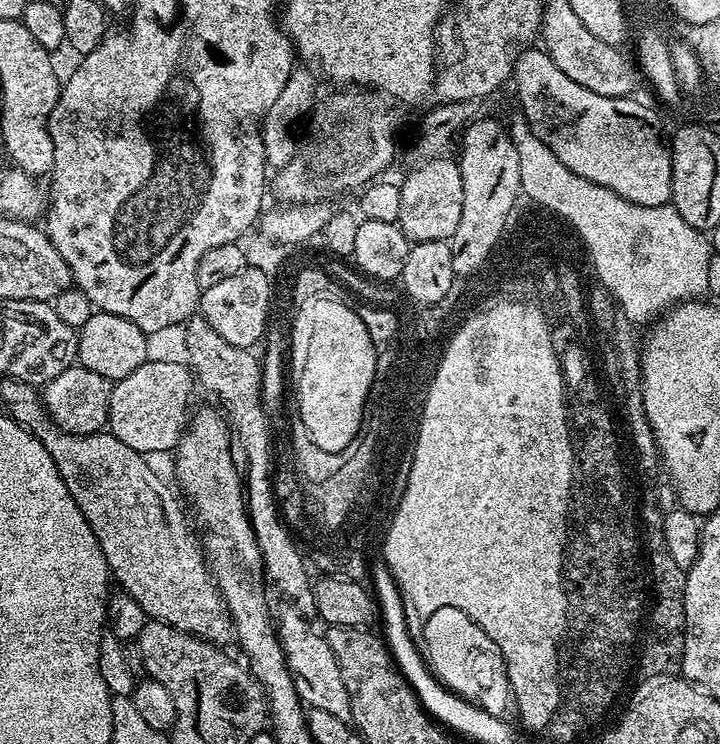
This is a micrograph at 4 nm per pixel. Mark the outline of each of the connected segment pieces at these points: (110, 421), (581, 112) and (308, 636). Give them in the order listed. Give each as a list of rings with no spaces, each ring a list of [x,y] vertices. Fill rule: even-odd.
[[[149,358],[142,366],[138,366],[138,370],[134,370],[134,374],[126,374],[126,378],[113,383],[106,428],[119,441],[126,442],[130,450],[145,454],[171,453],[180,440],[180,435],[186,431],[194,376],[181,364],[175,364],[172,360]]]
[[[537,48],[523,49],[517,57],[513,68],[512,86],[516,88],[516,94],[522,108],[521,115],[526,121],[529,131],[532,132],[538,141],[542,141],[546,147],[555,154],[564,166],[572,173],[578,174],[580,177],[586,178],[595,184],[601,185],[603,188],[610,189],[611,192],[618,193],[620,197],[626,198],[638,205],[654,206],[667,204],[672,197],[672,161],[671,153],[667,145],[662,144],[660,138],[660,120],[657,114],[648,106],[636,101],[633,97],[610,97],[606,95],[595,94],[594,91],[586,89],[584,86],[579,86],[578,82],[574,82],[572,78],[566,76],[555,66],[553,59],[550,58],[543,49]]]
[[[284,606],[274,620],[276,636],[284,651],[286,666],[290,670],[290,678],[298,690],[301,700],[308,708],[326,710],[334,714],[334,718],[351,721],[350,694],[346,690],[346,682],[342,682],[342,670],[338,666],[338,658],[334,658],[334,650],[330,650],[327,635],[312,629],[313,621],[304,616],[297,608]]]

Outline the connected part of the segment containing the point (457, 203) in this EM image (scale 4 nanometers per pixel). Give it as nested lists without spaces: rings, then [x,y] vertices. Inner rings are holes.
[[[428,158],[404,181],[399,181],[401,214],[398,221],[409,241],[421,244],[431,240],[451,241],[462,218],[462,174],[455,159]]]

